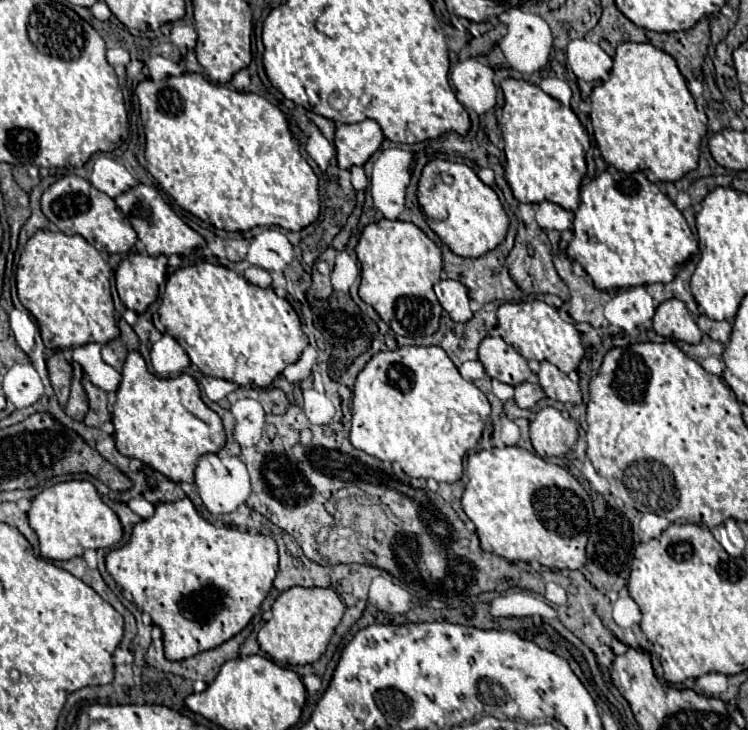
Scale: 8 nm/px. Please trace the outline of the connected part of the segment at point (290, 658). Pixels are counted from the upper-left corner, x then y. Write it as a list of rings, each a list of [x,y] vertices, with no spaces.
[[[290,587],[272,605],[272,619],[258,631],[258,645],[274,661],[284,665],[314,663],[326,651],[330,637],[344,615],[344,603],[332,589]]]

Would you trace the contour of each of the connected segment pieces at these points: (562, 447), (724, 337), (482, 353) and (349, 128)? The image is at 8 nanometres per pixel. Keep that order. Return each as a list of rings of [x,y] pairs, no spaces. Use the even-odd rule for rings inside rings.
[[[544,407],[530,423],[530,441],[540,457],[560,457],[578,441],[578,425],[558,409]]]
[[[700,315],[698,327],[700,327],[708,337],[712,337],[714,341],[720,341],[722,345],[728,343],[730,331],[732,331],[732,325],[730,325],[728,321],[714,321],[714,319],[706,317],[706,315]]]
[[[486,337],[478,347],[478,361],[492,379],[508,385],[524,383],[532,375],[528,361],[502,337]]]
[[[366,119],[356,125],[338,125],[336,129],[336,159],[340,169],[350,169],[354,165],[362,167],[372,153],[382,145],[384,135],[376,121]]]

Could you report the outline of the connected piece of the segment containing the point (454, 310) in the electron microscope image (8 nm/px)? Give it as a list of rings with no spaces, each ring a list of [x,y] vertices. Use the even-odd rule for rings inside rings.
[[[442,279],[440,283],[434,285],[434,291],[438,295],[438,301],[440,305],[446,309],[446,313],[458,321],[458,323],[464,323],[472,317],[472,311],[470,311],[470,297],[468,297],[468,291],[466,287],[460,283],[460,281],[452,281],[452,279]]]

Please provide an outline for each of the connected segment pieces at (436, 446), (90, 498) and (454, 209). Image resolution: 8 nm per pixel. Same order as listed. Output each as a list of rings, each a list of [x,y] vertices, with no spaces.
[[[400,347],[400,349],[394,349],[394,351],[380,351],[376,353],[368,363],[366,367],[358,373],[358,379],[356,379],[356,385],[354,385],[354,399],[352,399],[352,445],[372,457],[378,457],[382,461],[392,461],[392,463],[398,463],[402,467],[402,471],[408,475],[408,477],[422,477],[422,479],[436,479],[438,483],[440,481],[448,481],[448,483],[454,483],[462,477],[462,459],[466,455],[468,449],[472,449],[480,435],[482,435],[482,429],[486,425],[490,417],[490,403],[486,399],[486,395],[472,383],[472,381],[466,381],[462,379],[462,375],[458,373],[458,369],[454,367],[454,363],[450,361],[450,357],[446,355],[446,351],[442,347]]]
[[[64,481],[56,483],[32,499],[32,509],[28,511],[30,527],[38,533],[40,541],[40,557],[54,561],[68,561],[76,555],[82,555],[88,549],[106,549],[114,547],[122,541],[122,523],[118,515],[100,499],[98,491],[88,481]]]
[[[444,159],[428,161],[418,181],[418,203],[428,217],[430,229],[460,257],[480,257],[506,237],[508,215],[498,195],[464,163]]]

